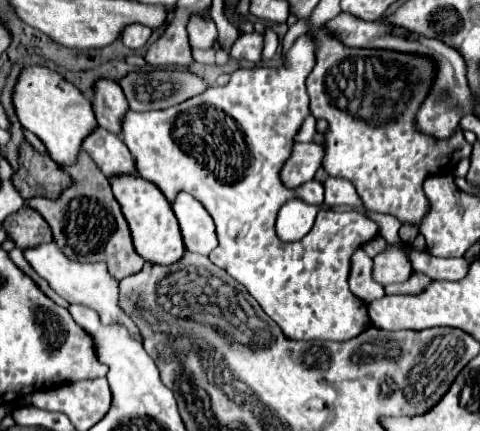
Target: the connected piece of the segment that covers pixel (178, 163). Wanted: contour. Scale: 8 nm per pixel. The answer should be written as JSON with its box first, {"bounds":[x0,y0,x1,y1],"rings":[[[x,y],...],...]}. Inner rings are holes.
{"bounds":[122,33,378,341],"rings":[[[304,33],[286,51],[284,63],[280,67],[238,69],[232,73],[228,85],[208,87],[204,93],[186,99],[180,105],[148,113],[128,111],[122,119],[122,139],[136,161],[140,177],[154,183],[170,203],[180,191],[186,191],[196,197],[206,211],[210,211],[220,241],[212,251],[210,261],[244,285],[264,309],[264,313],[280,325],[288,339],[348,341],[370,327],[366,303],[348,289],[348,271],[354,249],[378,233],[376,223],[356,211],[318,211],[314,227],[300,241],[284,243],[274,231],[276,213],[290,199],[322,205],[320,181],[312,179],[296,189],[288,189],[280,181],[280,171],[290,159],[292,147],[296,143],[294,137],[298,135],[304,119],[310,115],[310,99],[304,81],[316,65],[316,47],[316,37],[312,33]]]}

